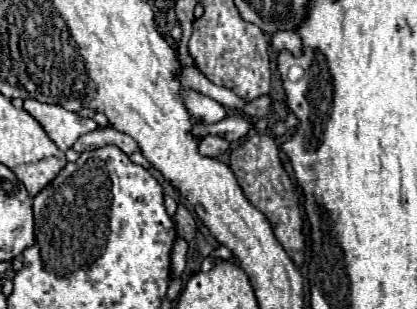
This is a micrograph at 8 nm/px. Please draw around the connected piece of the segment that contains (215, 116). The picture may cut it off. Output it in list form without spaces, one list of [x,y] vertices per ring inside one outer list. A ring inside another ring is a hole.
[[[194,89],[184,91],[184,105],[186,105],[186,111],[190,113],[190,119],[200,119],[204,123],[218,123],[226,117],[224,105]]]

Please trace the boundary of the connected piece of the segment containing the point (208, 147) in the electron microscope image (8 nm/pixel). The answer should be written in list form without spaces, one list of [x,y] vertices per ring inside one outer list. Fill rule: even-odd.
[[[204,137],[200,143],[198,143],[198,151],[206,157],[220,157],[222,153],[226,153],[230,149],[230,143],[220,139],[220,137]]]

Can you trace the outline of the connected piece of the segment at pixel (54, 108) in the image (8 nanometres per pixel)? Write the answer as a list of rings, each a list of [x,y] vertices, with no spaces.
[[[24,99],[24,109],[42,125],[48,137],[62,151],[68,151],[80,135],[100,129],[100,125],[94,123],[92,119],[82,119],[78,113],[66,111],[60,105],[48,105],[36,99]]]

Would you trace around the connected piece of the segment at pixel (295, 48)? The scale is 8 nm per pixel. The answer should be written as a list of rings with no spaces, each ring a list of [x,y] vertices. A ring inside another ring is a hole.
[[[278,31],[272,35],[272,41],[270,41],[270,47],[272,51],[282,51],[282,49],[288,49],[292,51],[294,55],[300,55],[302,53],[302,43],[300,43],[300,37],[294,33],[294,31]]]

